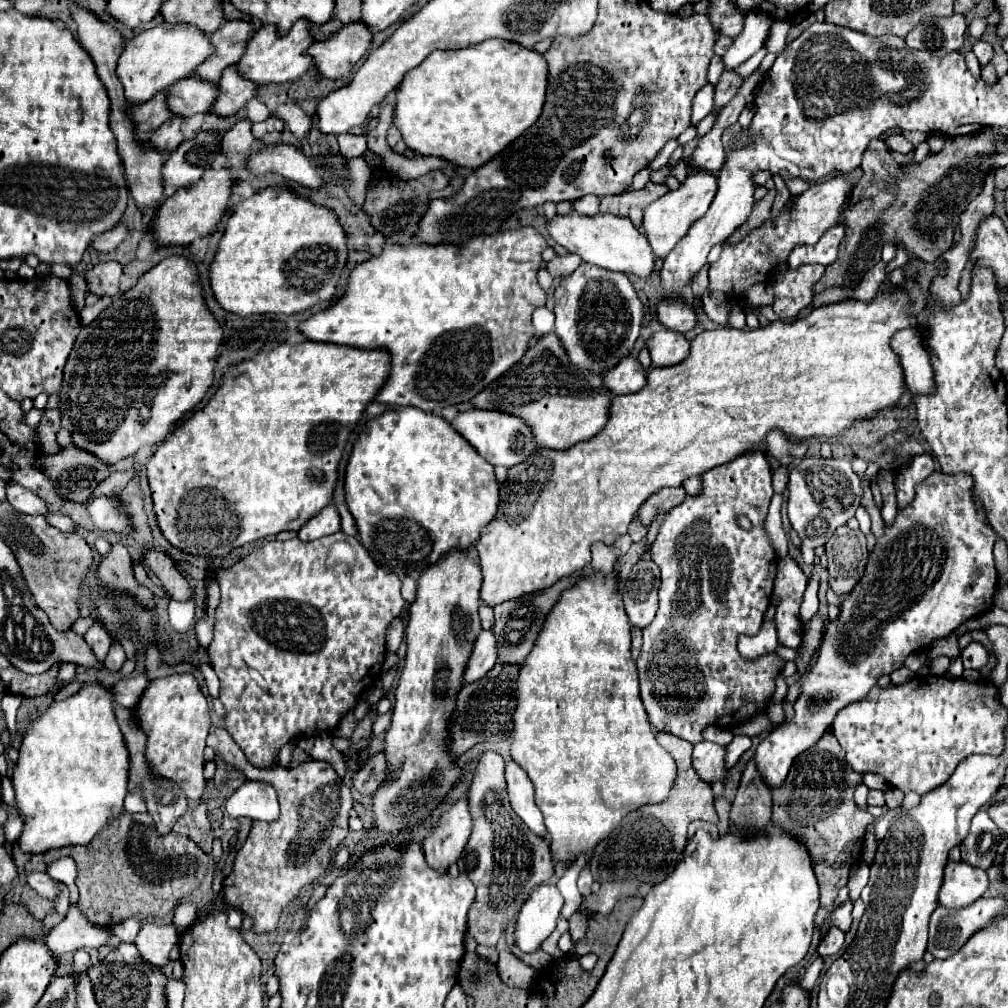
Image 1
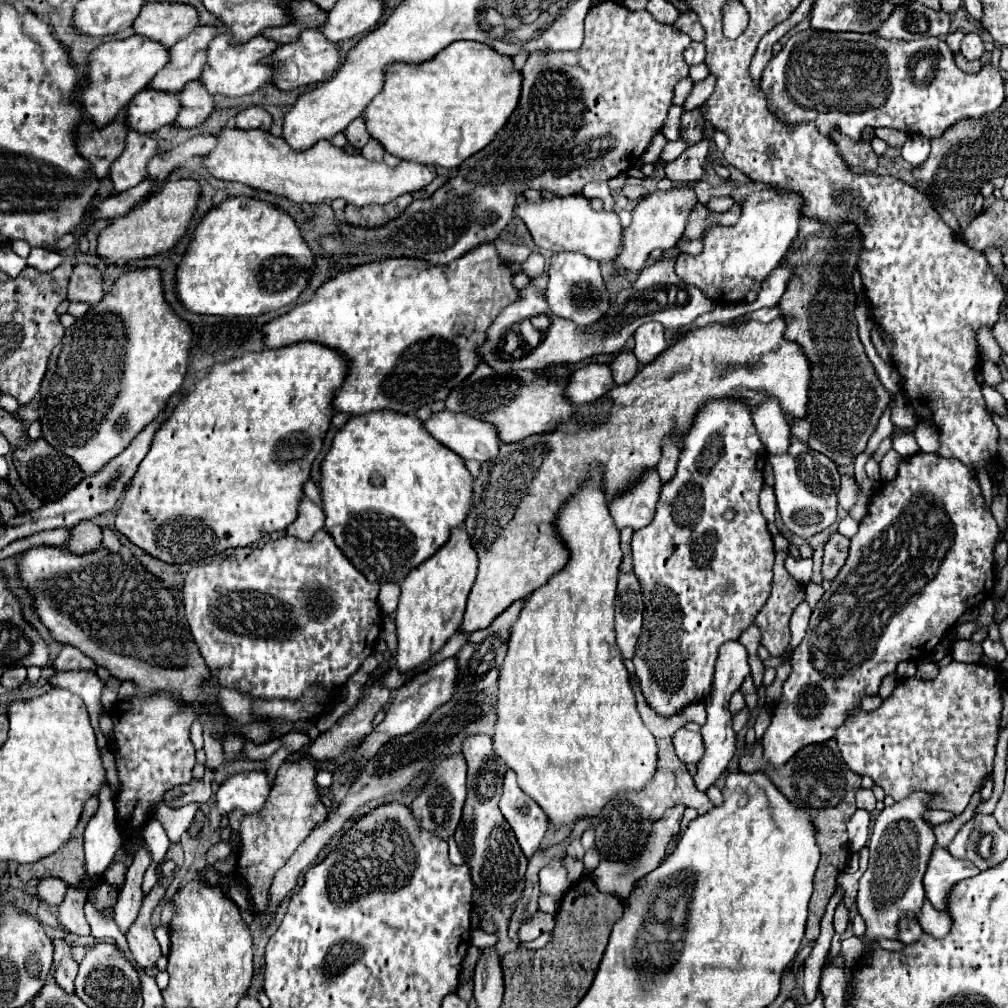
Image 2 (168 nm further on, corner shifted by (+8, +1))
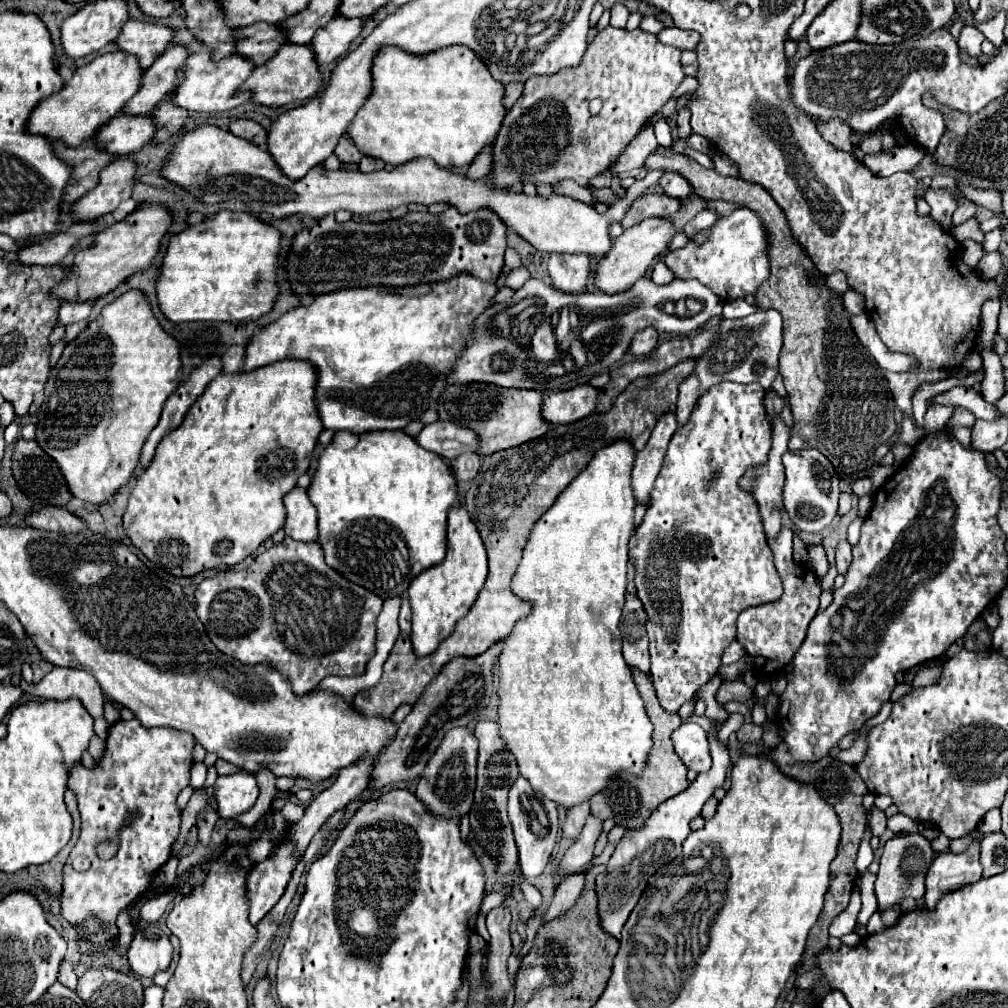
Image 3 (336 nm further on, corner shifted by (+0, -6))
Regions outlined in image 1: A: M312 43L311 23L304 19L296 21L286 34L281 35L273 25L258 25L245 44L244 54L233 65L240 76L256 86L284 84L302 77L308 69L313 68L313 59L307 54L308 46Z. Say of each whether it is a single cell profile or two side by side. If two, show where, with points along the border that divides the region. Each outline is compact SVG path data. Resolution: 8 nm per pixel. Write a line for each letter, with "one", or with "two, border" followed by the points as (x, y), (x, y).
A: one

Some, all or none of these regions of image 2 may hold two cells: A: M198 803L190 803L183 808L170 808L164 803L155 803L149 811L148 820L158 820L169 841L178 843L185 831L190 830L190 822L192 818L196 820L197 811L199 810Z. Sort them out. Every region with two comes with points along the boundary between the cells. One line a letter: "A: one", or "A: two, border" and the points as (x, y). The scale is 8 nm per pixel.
A: one

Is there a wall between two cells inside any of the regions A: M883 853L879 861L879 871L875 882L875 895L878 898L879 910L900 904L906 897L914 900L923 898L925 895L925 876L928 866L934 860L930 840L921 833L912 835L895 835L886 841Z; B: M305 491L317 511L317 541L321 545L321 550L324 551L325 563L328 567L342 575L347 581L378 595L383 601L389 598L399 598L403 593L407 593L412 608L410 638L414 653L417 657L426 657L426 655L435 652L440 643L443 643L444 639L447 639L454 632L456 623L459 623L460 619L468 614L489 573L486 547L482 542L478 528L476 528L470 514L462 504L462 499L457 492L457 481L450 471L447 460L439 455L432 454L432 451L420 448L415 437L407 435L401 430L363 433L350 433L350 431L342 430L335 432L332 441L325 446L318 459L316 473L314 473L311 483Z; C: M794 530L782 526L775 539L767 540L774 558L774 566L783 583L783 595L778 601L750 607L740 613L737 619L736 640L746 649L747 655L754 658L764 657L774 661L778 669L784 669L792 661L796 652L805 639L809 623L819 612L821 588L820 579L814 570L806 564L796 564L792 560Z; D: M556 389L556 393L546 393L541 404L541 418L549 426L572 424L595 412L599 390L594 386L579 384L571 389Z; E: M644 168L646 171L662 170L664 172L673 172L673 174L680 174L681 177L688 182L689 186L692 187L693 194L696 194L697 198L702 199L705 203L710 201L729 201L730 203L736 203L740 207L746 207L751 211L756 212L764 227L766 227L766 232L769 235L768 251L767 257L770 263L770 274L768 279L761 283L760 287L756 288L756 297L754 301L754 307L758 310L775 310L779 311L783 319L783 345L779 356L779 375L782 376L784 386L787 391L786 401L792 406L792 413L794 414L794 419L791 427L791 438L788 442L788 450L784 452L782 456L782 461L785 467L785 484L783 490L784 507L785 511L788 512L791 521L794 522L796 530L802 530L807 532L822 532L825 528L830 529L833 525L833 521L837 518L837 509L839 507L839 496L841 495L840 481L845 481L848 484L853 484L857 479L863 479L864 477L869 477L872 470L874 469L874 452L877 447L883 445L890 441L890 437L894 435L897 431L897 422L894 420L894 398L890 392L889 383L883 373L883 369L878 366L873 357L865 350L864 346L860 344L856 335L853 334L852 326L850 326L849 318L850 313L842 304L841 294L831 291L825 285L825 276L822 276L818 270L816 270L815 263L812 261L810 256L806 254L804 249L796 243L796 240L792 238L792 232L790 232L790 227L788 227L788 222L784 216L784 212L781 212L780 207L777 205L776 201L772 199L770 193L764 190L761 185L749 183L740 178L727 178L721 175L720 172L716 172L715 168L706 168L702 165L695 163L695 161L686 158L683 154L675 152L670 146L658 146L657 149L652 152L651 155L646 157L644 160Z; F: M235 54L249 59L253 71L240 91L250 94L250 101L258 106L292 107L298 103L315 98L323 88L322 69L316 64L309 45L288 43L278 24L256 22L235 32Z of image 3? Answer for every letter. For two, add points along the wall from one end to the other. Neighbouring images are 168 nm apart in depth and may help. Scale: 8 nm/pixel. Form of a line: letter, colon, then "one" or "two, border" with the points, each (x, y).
A: one
B: two, border (461, 503), (447, 511), (443, 558), (424, 569), (407, 586), (407, 592)
C: one
D: one
E: two, border (788, 450), (802, 447), (817, 448), (831, 464), (841, 480)
F: two, border (286, 42), (267, 60), (253, 66)

